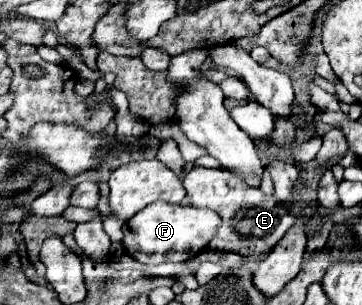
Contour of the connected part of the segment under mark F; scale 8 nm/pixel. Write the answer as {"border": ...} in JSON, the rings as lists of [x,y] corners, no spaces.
{"border":[[[154,202],[124,224],[124,248],[142,264],[184,262],[208,248],[218,226],[220,216],[214,210]]]}

